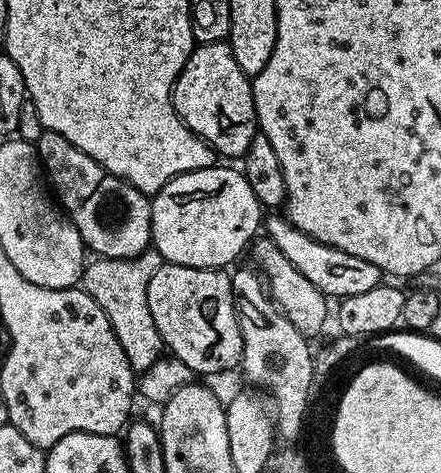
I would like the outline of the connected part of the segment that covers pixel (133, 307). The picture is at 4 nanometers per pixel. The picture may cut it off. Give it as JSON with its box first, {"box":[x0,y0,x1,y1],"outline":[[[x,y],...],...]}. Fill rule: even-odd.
{"box":[82,248,164,372],"outline":[[[150,248],[135,258],[98,257],[86,265],[82,274],[82,289],[92,296],[111,320],[112,330],[122,344],[129,367],[134,372],[144,372],[151,368],[151,364],[155,364],[163,354],[164,342],[147,303],[147,284],[160,268],[157,264],[159,255],[157,250]]]}

